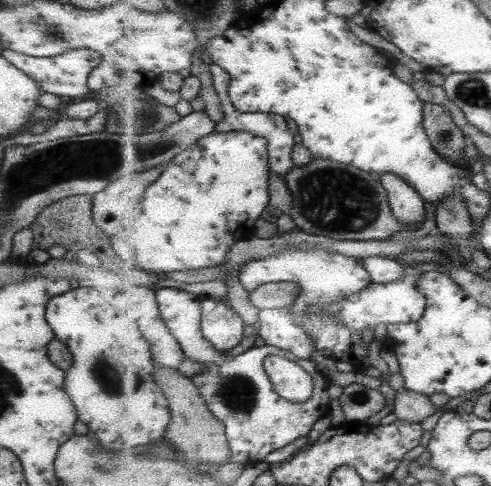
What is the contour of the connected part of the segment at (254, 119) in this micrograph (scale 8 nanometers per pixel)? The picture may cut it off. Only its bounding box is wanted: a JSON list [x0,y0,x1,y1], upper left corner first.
[210,64,296,180]

